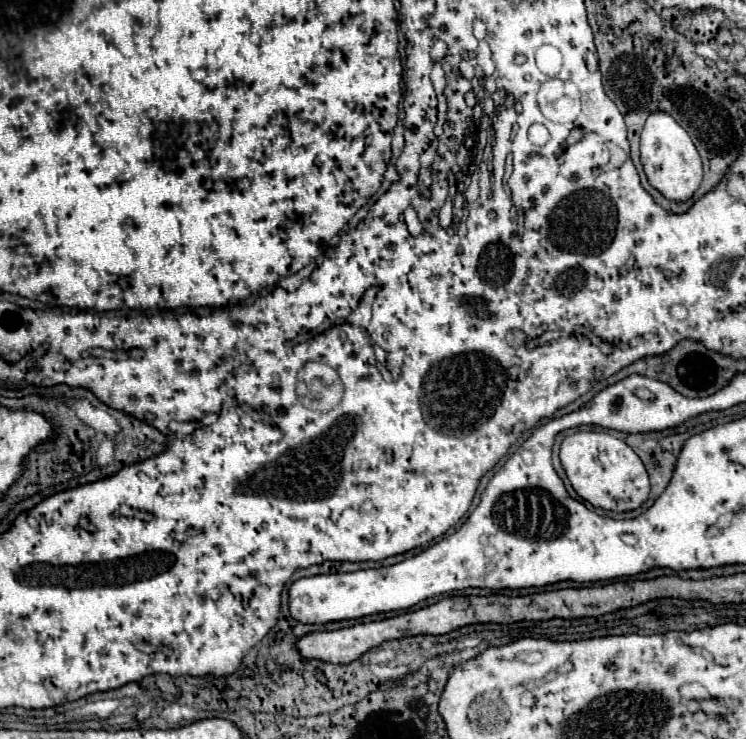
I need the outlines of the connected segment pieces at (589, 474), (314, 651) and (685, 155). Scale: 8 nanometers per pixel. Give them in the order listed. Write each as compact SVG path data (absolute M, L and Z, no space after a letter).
M580 431L566 437L560 447L560 461L574 491L592 507L624 513L638 509L648 499L650 479L640 457L624 441L608 433Z
M446 597L438 601L436 605L430 605L406 615L398 615L392 619L384 619L376 623L360 623L340 631L310 633L298 641L298 649L304 657L310 657L310 659L320 659L328 663L352 663L360 659L366 651L382 645L384 641L402 639L408 635L446 635L454 629L472 625L472 623L492 623L492 597L470 597L470 599Z
M652 113L648 117L640 137L640 161L648 183L670 201L684 203L700 187L702 161L698 157L698 151L690 135L668 113Z

